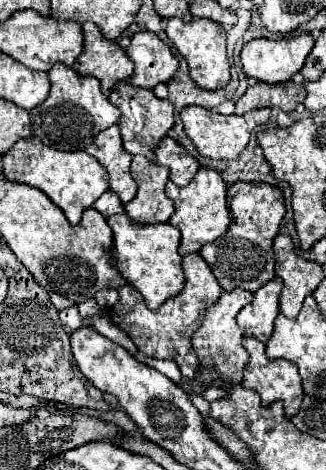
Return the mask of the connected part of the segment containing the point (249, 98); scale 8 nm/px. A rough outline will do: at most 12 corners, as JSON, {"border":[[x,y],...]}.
{"border":[[295,81],[255,83],[237,101],[235,115],[261,107],[295,111],[305,87]]}

